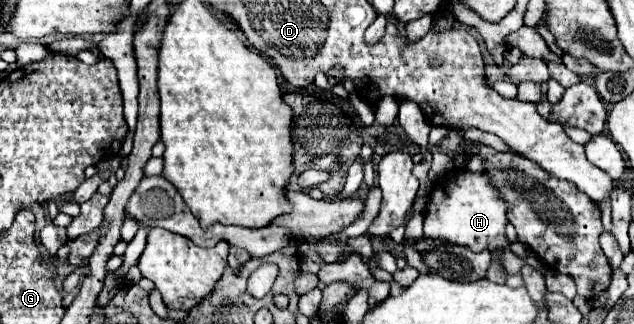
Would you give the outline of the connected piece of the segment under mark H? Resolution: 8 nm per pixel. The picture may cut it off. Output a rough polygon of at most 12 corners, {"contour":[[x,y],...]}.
{"contour":[[486,173],[436,179],[424,237],[502,265],[508,205]]}

